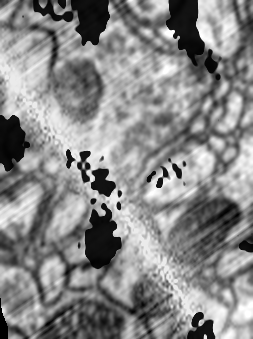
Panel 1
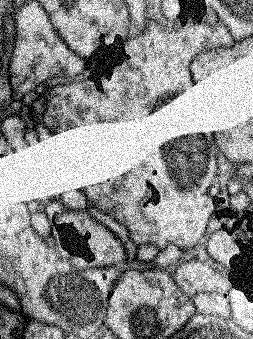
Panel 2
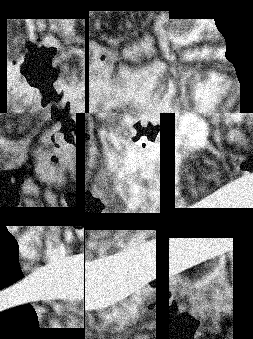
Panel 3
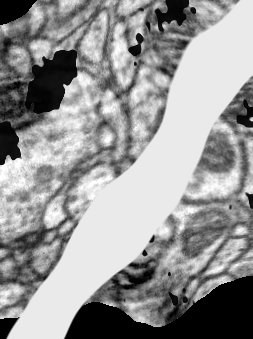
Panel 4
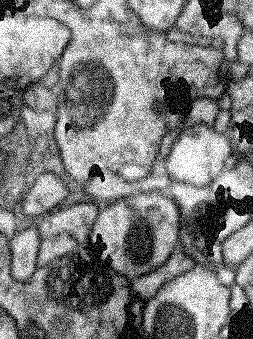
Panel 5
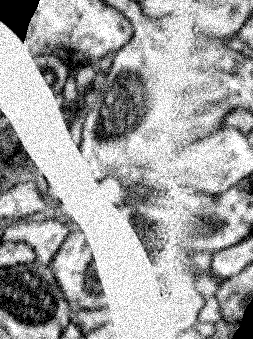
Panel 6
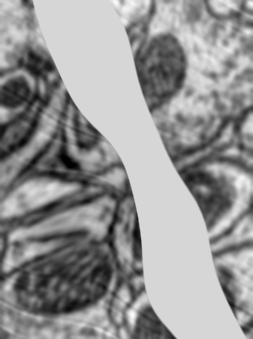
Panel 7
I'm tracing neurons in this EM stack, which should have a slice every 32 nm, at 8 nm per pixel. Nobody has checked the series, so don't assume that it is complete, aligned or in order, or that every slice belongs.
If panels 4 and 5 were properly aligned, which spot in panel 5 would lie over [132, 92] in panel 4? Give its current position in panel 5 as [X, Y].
[102, 215]

